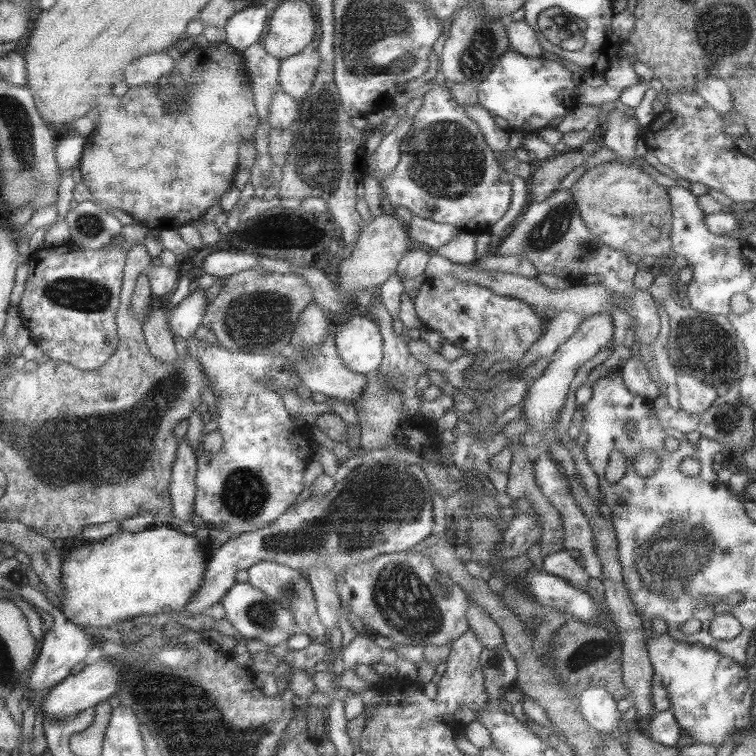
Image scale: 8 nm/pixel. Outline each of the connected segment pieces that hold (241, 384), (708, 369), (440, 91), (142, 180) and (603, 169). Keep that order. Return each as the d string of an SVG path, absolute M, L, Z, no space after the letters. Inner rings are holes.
M195 335L189 338L187 347L200 360L204 373L210 380L215 401L218 400L215 421L224 440L223 450L219 454L207 454L205 451L199 453L194 514L212 528L228 530L234 536L263 528L281 516L303 490L301 476L310 457L310 452L304 450L303 430L299 429L285 410L281 395L262 383L262 380L267 379L269 384L293 390L297 388L300 382L287 359L288 351L279 355L233 352L219 343L206 343Z
M674 295L661 302L661 305L669 319L666 341L668 360L674 361L680 372L714 388L720 384L731 385L738 382L747 372L745 351L725 316L711 316L695 312L691 308L683 308L676 303Z
M430 83L429 85L431 85L431 88L425 86L425 88L419 92L422 96L422 104L415 115L412 116L408 131L401 139L397 167L393 169L393 173L391 173L389 177L385 177L385 179L379 181L379 190L383 192L383 196L387 198L387 202L391 204L391 208L406 208L413 216L419 216L419 218L425 218L425 220L431 220L431 222L437 222L437 224L449 224L454 226L455 229L472 232L473 234L488 233L490 226L497 223L507 211L510 202L510 181L512 180L512 175L500 168L494 152L485 144L484 138L480 130L475 126L475 123L471 122L468 116L465 116L464 107L451 96L448 85L445 87L432 85Z
M224 42L220 43L220 49L217 44L213 47L201 47L197 45L191 51L182 55L180 59L176 60L176 69L174 74L171 74L171 82L166 86L155 88L155 85L146 84L145 88L137 88L137 90L129 90L127 94L122 97L109 98L101 104L101 108L97 108L101 112L101 118L97 127L91 132L86 144L80 169L83 178L83 184L87 186L94 201L99 207L103 209L117 209L123 211L142 225L145 225L148 230L163 229L180 230L185 225L191 224L193 221L198 220L201 216L205 215L211 206L220 204L229 190L234 188L235 173L239 167L239 148L241 148L241 140L252 140L253 133L256 130L259 118L256 115L254 104L252 101L251 89L249 88L249 79L246 73L246 66L244 66L243 56L234 51L234 48Z
M612 160L574 175L575 183L567 190L569 198L585 228L601 244L640 258L653 256L657 259L670 252L669 197L665 187L657 185L643 169L635 165L619 165Z

